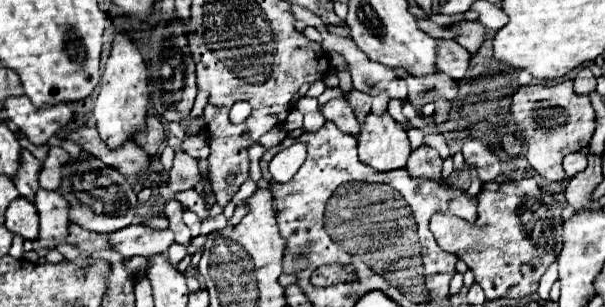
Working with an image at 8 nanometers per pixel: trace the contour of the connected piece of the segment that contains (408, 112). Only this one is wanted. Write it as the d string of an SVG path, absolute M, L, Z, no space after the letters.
M408 101L408 103L402 103L402 113L404 117L414 125L414 127L422 127L422 119L420 119L420 113L416 111L416 107Z

